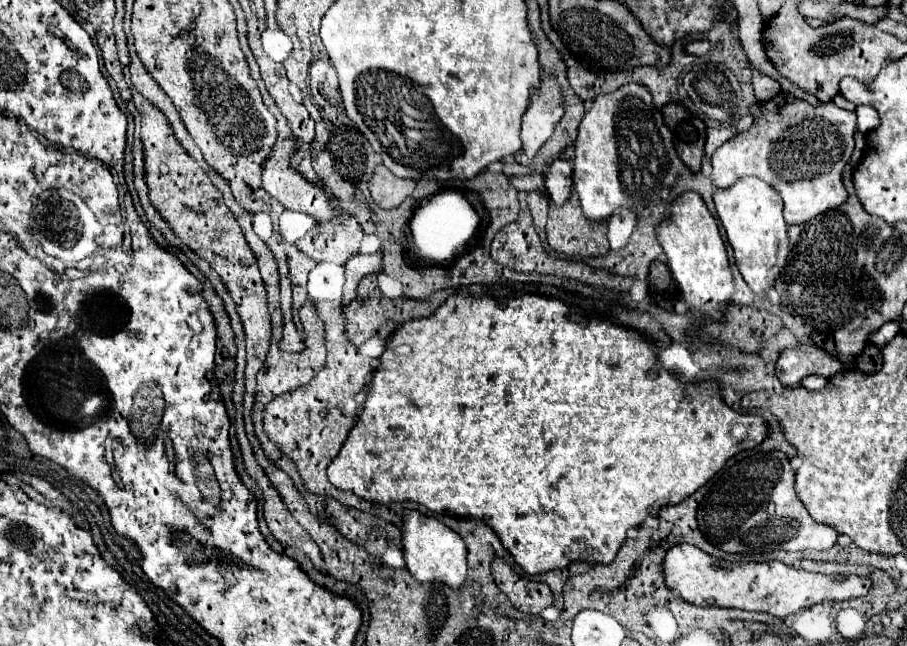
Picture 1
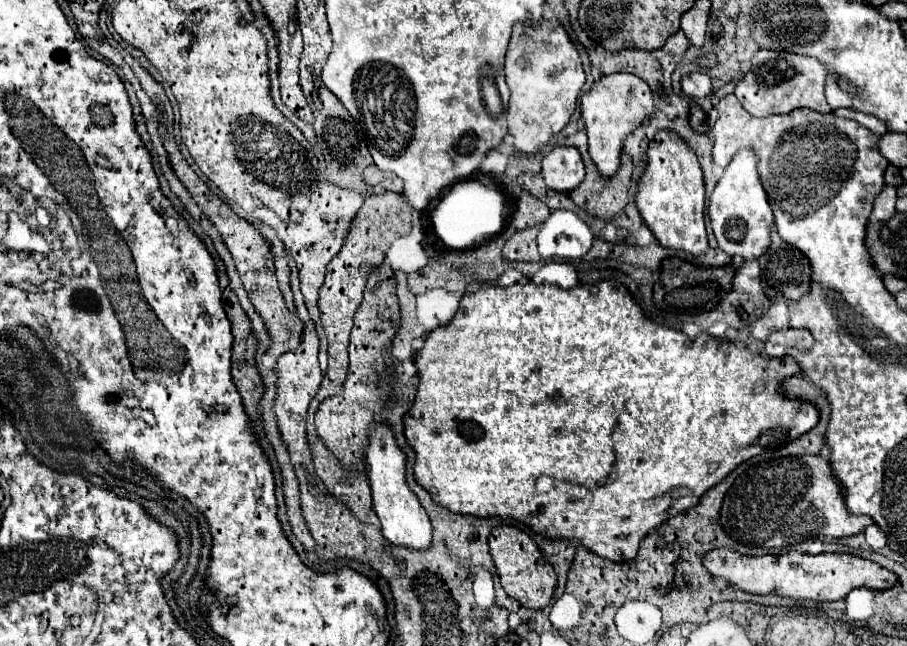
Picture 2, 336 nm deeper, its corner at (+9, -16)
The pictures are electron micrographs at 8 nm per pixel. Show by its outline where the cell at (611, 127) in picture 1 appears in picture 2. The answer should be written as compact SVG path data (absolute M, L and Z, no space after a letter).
M610 74L602 76L594 86L582 96L580 110L584 116L584 130L588 134L588 152L592 162L596 164L602 178L610 180L620 166L620 156L624 148L624 140L640 128L644 122L652 118L654 100L650 86L632 74Z

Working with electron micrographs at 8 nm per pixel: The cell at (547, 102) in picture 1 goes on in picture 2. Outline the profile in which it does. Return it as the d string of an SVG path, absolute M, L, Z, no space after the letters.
M542 20L538 26L516 24L504 72L506 84L512 92L508 106L508 132L514 138L514 148L524 154L536 154L566 128L576 110L576 98L584 86L578 50L558 20Z

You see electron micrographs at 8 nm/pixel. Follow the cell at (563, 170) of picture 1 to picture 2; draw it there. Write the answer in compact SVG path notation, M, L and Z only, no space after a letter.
M558 146L542 160L542 176L548 188L572 192L584 178L584 164L576 148Z

